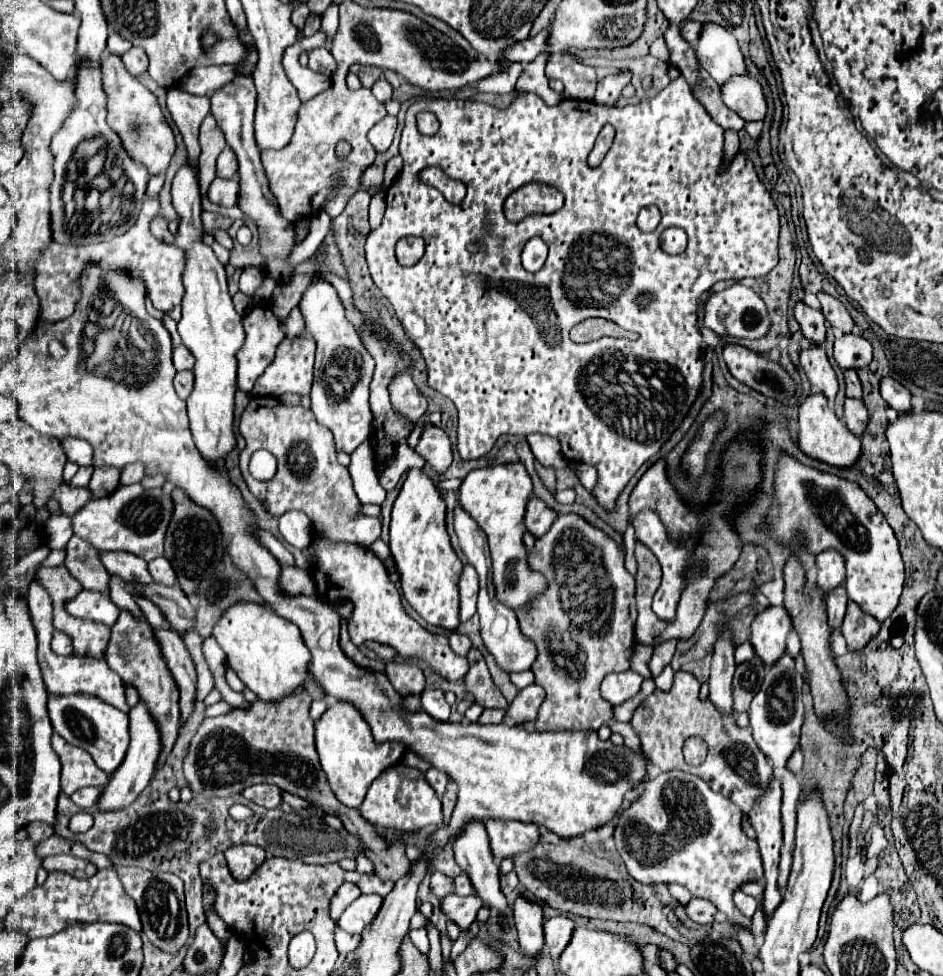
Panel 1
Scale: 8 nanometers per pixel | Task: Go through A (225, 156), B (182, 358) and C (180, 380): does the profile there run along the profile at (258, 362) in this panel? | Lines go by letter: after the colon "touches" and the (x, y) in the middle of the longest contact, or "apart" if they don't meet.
A: apart
B: apart
C: apart

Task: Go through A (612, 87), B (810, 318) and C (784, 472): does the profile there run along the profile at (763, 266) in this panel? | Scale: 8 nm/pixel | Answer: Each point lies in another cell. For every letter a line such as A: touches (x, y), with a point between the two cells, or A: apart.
A: touches (602, 102)
B: apart
C: apart

